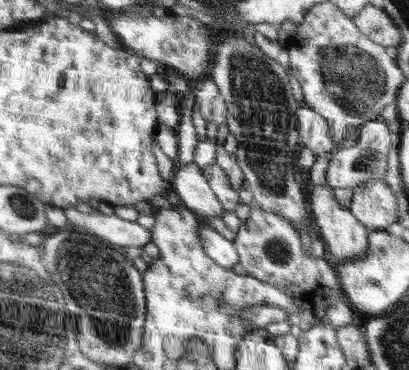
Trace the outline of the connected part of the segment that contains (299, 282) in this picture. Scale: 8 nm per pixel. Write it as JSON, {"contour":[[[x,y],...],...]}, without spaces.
{"contour":[[[253,200],[249,217],[241,224],[237,237],[232,240],[238,253],[238,263],[241,263],[250,276],[256,277],[265,283],[270,283],[290,295],[293,299],[307,301],[298,308],[301,320],[309,322],[312,326],[327,323],[327,308],[325,297],[339,297],[345,299],[342,287],[334,264],[329,256],[317,258],[310,252],[303,252],[301,248],[300,233],[283,215],[265,211]]]}

